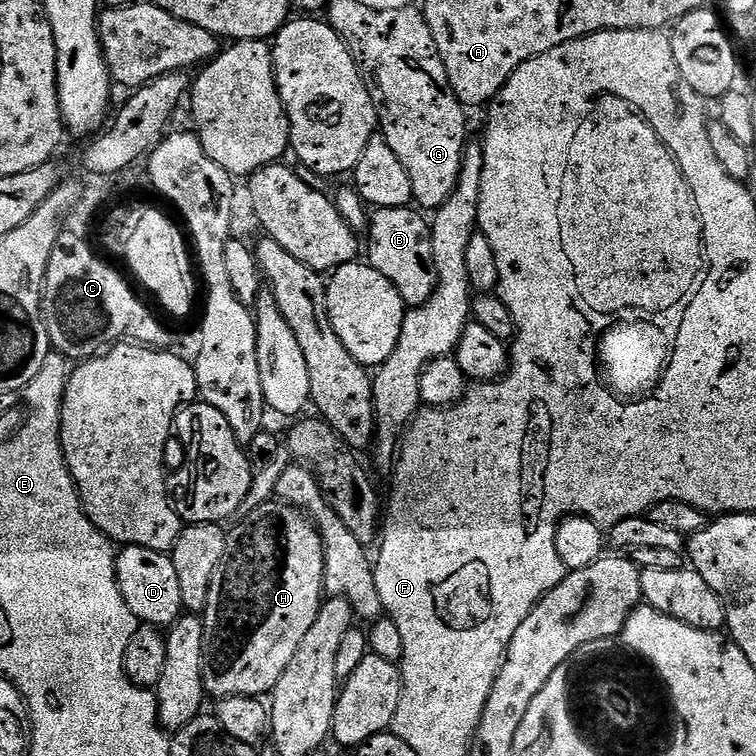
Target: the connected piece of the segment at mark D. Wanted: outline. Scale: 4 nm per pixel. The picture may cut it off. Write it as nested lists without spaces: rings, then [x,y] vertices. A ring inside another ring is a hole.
[[[133,544],[121,547],[116,553],[116,581],[122,598],[126,598],[126,606],[130,606],[140,624],[152,624],[164,630],[175,624],[185,611],[178,573],[168,552]]]

